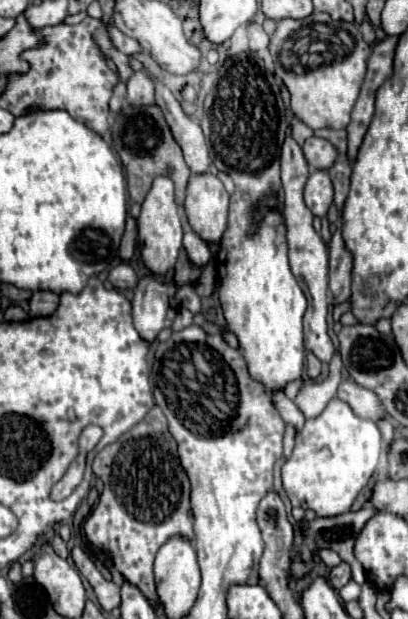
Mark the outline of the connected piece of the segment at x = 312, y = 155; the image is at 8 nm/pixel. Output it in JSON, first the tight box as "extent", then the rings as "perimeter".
{"extent":[303,137,339,169],"perimeter":[[[309,137],[303,145],[303,153],[311,169],[329,169],[339,157],[337,147],[333,143],[327,143],[327,139],[319,137]]]}

